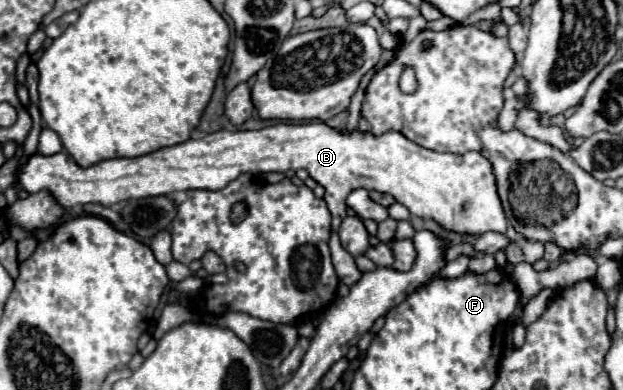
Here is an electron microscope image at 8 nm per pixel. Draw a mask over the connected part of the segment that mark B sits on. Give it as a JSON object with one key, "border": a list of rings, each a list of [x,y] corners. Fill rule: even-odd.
{"border":[[[278,123],[260,131],[216,131],[202,139],[190,139],[172,147],[134,159],[108,159],[82,169],[64,153],[34,153],[16,169],[20,185],[30,193],[48,191],[62,209],[76,205],[100,203],[116,205],[126,199],[168,195],[188,189],[222,189],[242,173],[260,175],[268,171],[306,169],[310,177],[326,189],[326,203],[332,213],[332,229],[336,231],[346,217],[346,197],[350,191],[364,187],[392,195],[412,215],[434,219],[442,229],[460,235],[482,235],[486,231],[506,233],[508,221],[496,193],[492,165],[474,151],[464,155],[436,153],[416,145],[402,133],[390,131],[380,137],[342,133],[324,123]]]}

